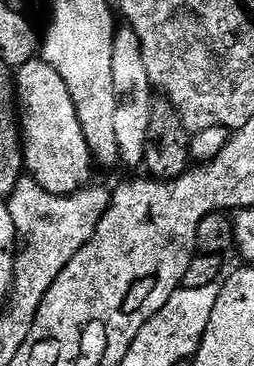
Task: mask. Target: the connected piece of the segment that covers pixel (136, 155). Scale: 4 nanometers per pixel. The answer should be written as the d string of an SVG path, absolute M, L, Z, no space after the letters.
M129 26L119 27L114 34L112 86L116 96L116 114L112 114L112 119L116 130L116 146L121 163L123 165L125 163L141 165L146 159L152 85L148 78L148 72L144 70L140 38Z

